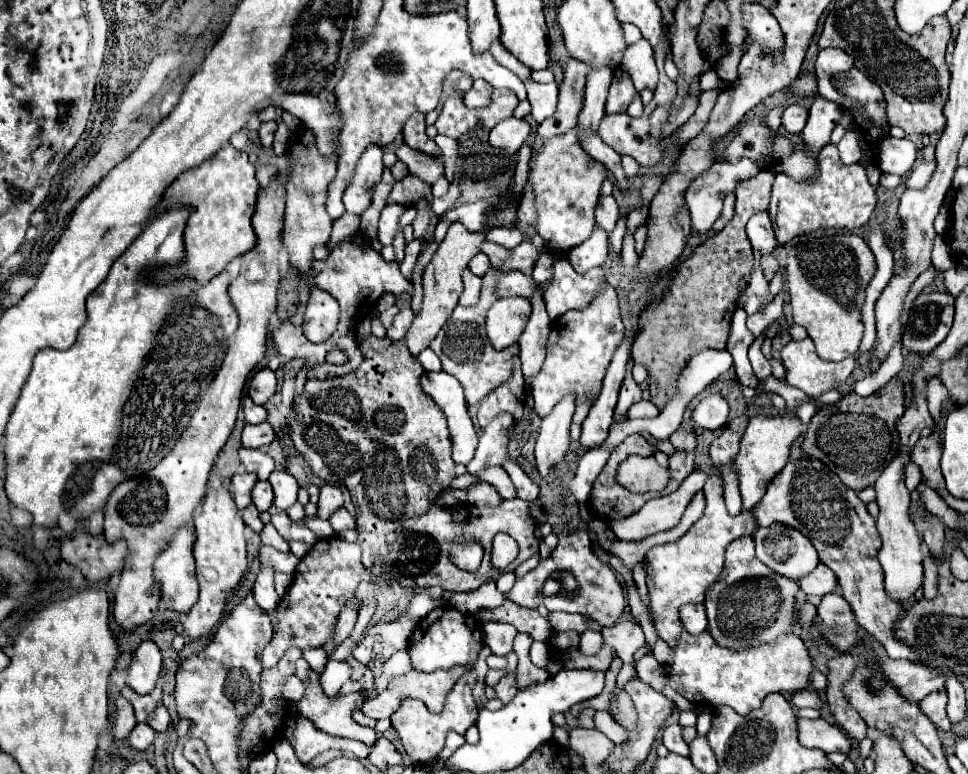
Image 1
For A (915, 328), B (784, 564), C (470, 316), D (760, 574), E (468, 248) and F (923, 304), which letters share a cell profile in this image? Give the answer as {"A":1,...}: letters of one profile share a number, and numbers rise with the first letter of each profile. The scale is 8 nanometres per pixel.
{"A":1,"B":2,"C":3,"D":4,"E":5,"F":1}

